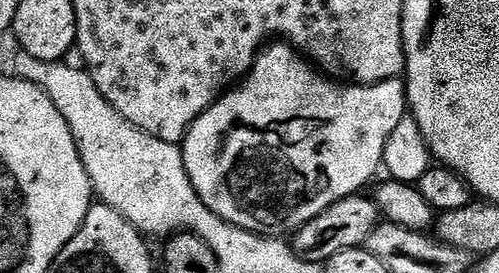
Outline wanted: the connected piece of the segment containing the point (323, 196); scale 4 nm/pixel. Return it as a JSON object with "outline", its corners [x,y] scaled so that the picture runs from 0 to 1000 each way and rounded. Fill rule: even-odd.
{"outline":[[[549,150],[517,190],[517,220],[505,238],[499,275],[483,293],[481,311],[455,333],[435,377],[427,377],[385,454],[361,535],[373,630],[401,722],[401,736],[409,736],[409,751],[417,751],[417,766],[425,766],[425,780],[433,780],[433,795],[441,795],[491,846],[555,872],[587,857],[609,824],[617,824],[617,810],[625,810],[635,788],[655,773],[673,736],[693,729],[699,714],[719,711],[727,692],[733,692],[725,685],[737,681],[735,689],[739,689],[743,681],[741,652],[766,612],[770,531],[778,531],[778,502],[786,502],[794,458],[802,458],[802,443],[816,432],[816,421],[814,308],[804,286],[780,289],[768,304],[695,311],[683,297],[671,297],[631,253],[579,158]]]}

